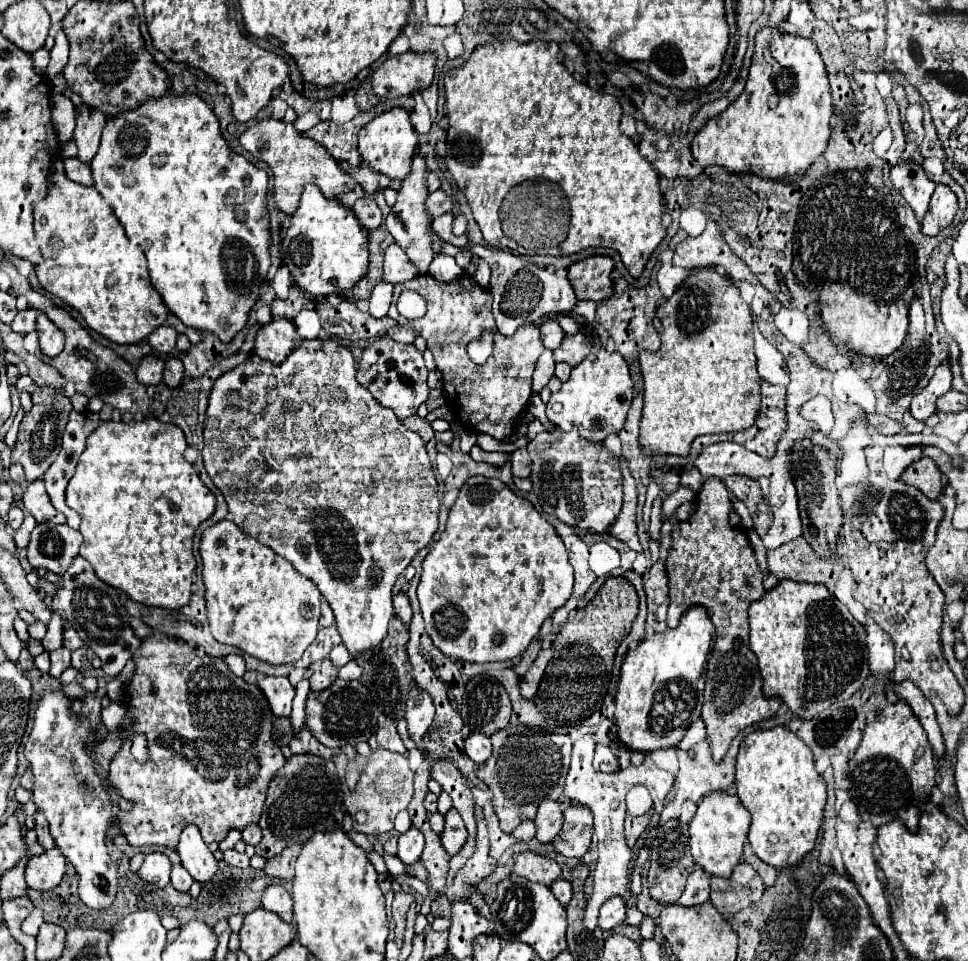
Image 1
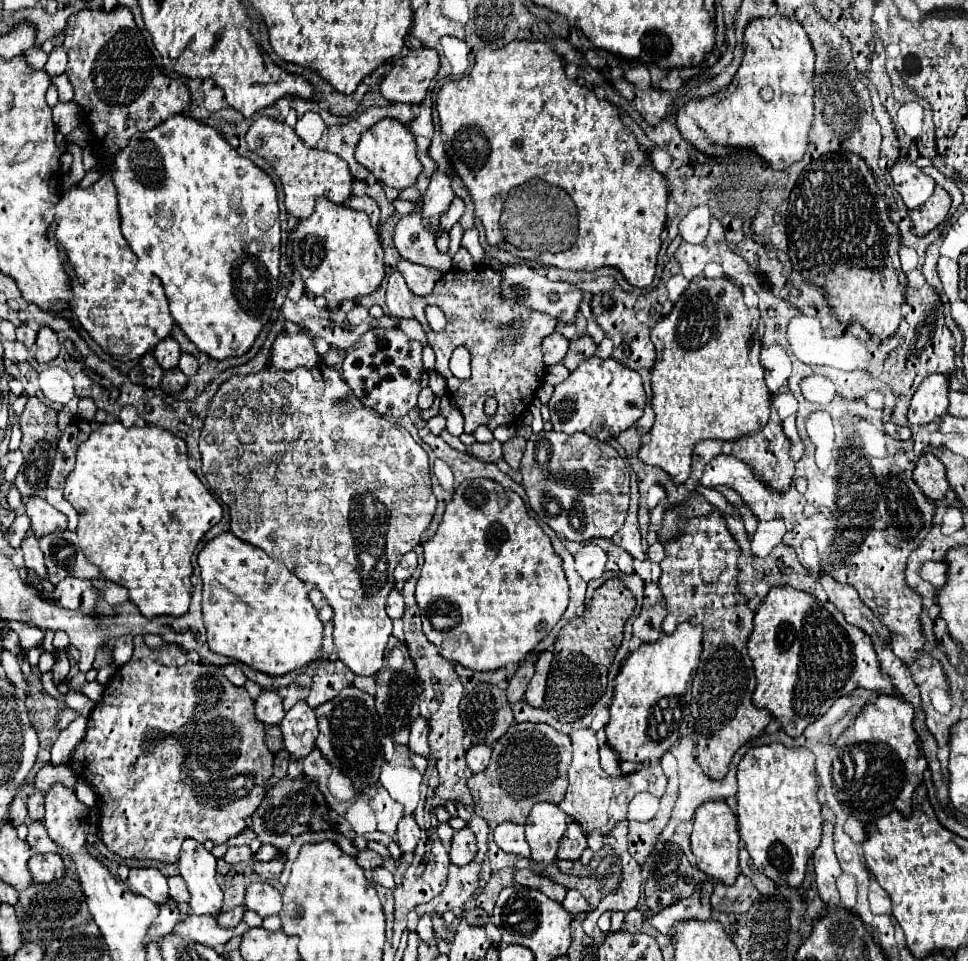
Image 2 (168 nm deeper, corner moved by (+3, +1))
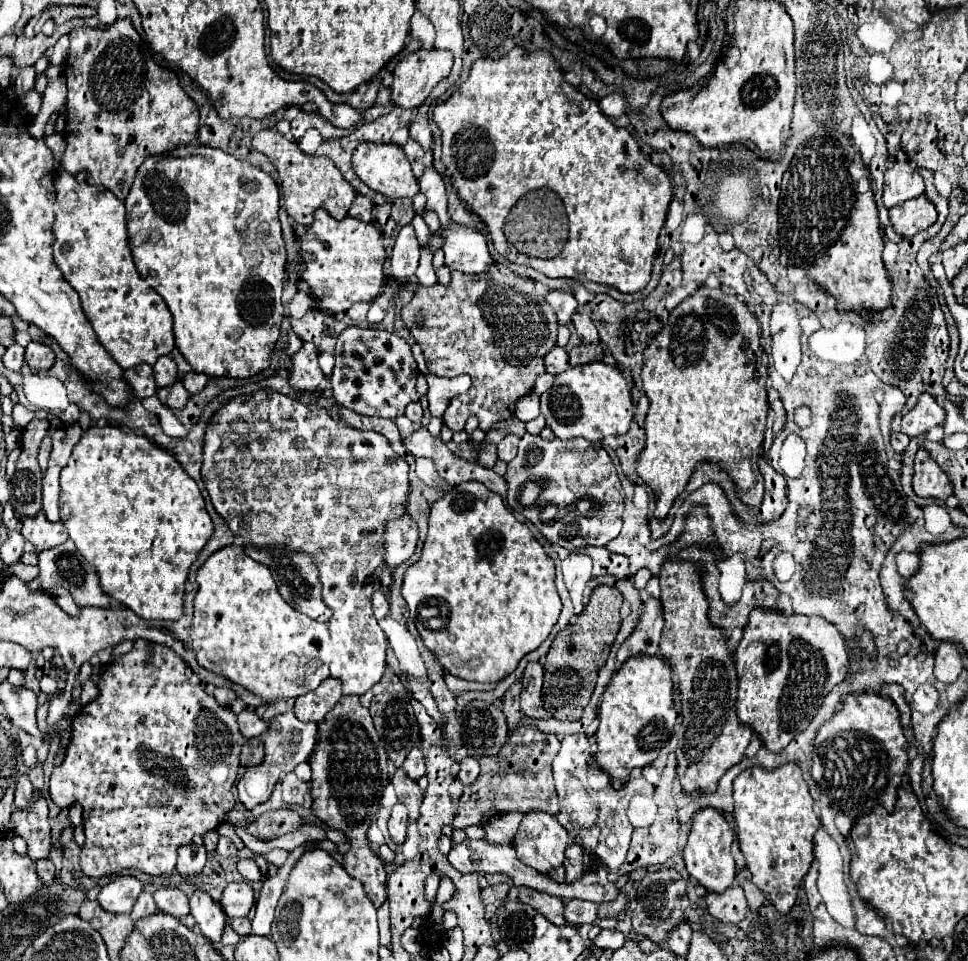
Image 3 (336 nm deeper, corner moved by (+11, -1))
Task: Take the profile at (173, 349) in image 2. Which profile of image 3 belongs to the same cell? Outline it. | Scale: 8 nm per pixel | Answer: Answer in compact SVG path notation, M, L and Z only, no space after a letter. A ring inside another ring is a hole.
M165 356L165 358L159 358L153 366L155 370L155 382L157 382L157 388L165 388L165 386L171 386L179 374L177 374L177 364L173 362L171 356Z

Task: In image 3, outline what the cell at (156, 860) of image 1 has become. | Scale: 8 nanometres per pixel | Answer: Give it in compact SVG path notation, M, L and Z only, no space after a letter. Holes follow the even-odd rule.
M119 876L99 890L97 902L107 912L131 912L141 890L143 890L143 882L139 882L137 878Z

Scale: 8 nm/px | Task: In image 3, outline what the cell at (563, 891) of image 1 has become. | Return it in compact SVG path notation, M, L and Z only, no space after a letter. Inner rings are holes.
M571 900L565 904L565 918L571 924L591 924L597 918L597 904L587 900Z

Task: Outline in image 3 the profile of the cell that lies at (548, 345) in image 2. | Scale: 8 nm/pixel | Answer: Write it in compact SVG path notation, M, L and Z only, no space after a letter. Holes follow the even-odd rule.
M555 346L547 356L545 356L545 368L549 374L561 374L563 370L569 368L569 356L567 356L567 350L565 348L559 348Z

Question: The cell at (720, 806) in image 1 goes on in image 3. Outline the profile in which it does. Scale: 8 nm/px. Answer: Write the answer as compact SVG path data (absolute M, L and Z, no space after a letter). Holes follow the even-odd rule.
M703 808L695 812L695 822L689 832L687 846L683 850L683 862L689 876L695 878L701 886L705 886L709 892L721 894L725 888L731 886L735 878L735 860L731 856L733 840L735 840L735 834L729 822L715 808Z

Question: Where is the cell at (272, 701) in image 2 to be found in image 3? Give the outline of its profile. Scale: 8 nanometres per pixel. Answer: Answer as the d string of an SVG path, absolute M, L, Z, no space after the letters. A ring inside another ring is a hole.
M245 708L239 716L239 732L245 736L245 738L257 738L257 736L263 736L265 730L267 730L267 724L255 714L255 710L251 708Z

